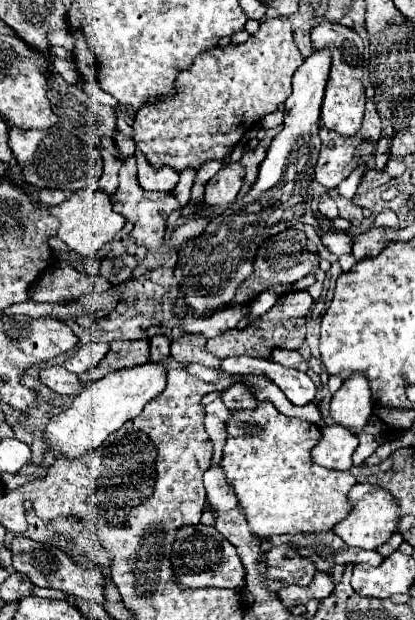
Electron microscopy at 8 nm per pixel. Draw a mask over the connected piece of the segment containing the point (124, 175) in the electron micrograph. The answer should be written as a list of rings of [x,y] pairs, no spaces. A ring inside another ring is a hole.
[[[129,158],[123,162],[123,168],[119,172],[119,190],[111,196],[113,200],[113,210],[123,214],[125,220],[131,220],[135,224],[131,236],[139,246],[145,246],[147,250],[157,250],[161,248],[163,240],[165,240],[165,230],[167,230],[167,216],[179,208],[179,202],[175,200],[173,194],[165,194],[165,192],[147,192],[139,186],[137,182],[137,162],[135,158]]]

